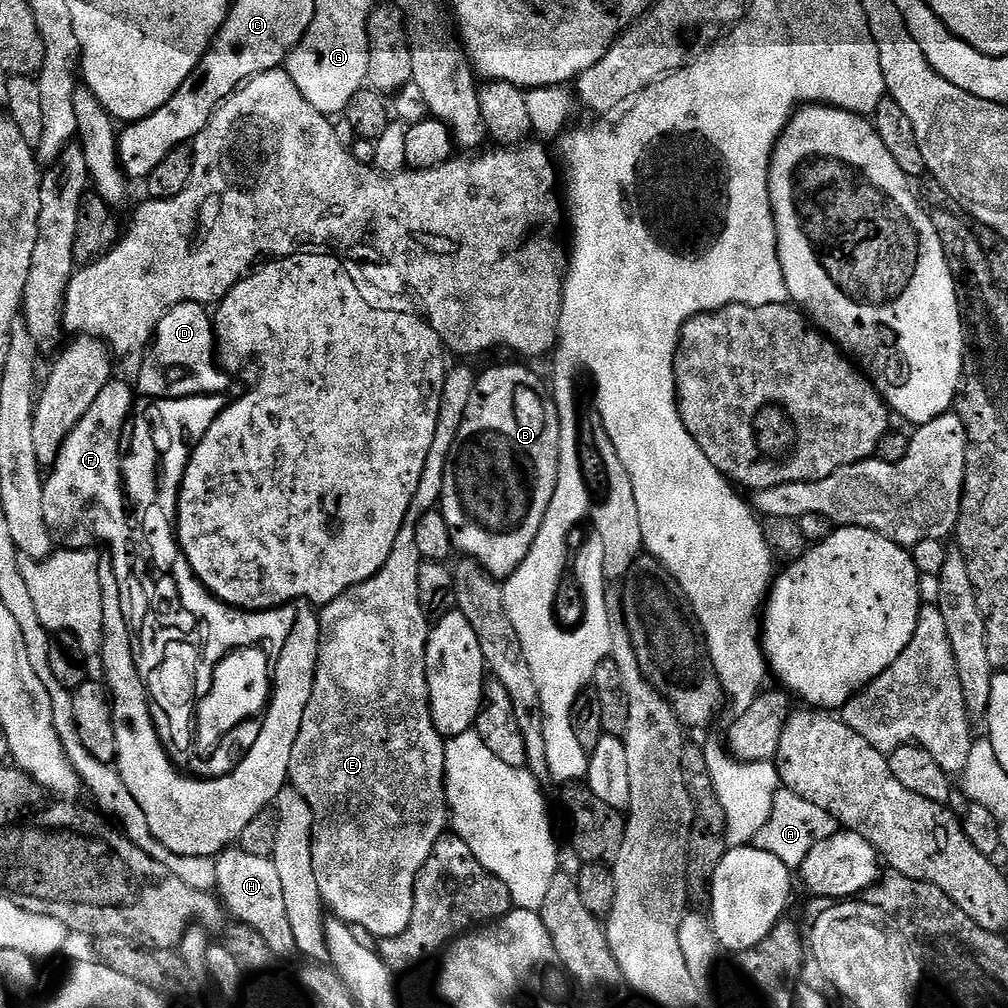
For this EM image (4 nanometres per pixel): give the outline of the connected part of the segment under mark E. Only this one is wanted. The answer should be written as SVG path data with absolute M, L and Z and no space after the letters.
M456 368L444 377L444 397L440 399L438 410L438 424L434 430L434 442L430 446L430 454L426 458L426 466L422 470L422 478L414 498L410 502L410 510L402 522L402 530L398 530L398 538L394 538L394 550L390 550L390 558L386 558L386 566L374 574L366 582L346 590L334 602L323 605L319 609L320 618L320 649L318 650L318 666L314 674L314 690L310 694L310 702L306 706L306 714L302 714L302 730L298 730L298 738L294 738L294 750L290 750L290 766L288 767L288 779L291 787L306 798L313 814L312 826L312 865L314 866L314 879L317 880L320 893L324 899L327 911L337 920L351 924L361 933L369 932L375 938L397 936L410 926L410 914L414 914L414 882L418 870L430 858L430 850L434 850L434 842L438 842L440 836L445 835L450 824L448 810L448 795L444 789L444 745L445 737L432 721L432 711L428 701L428 679L426 678L426 646L430 622L426 614L422 614L422 606L418 606L418 570L421 566L418 546L414 542L414 526L422 514L433 511L439 505L442 494L442 478L444 467L448 461L448 451L452 445L452 437L456 435L464 420L464 411L468 405L468 399L472 397L474 372L468 368Z

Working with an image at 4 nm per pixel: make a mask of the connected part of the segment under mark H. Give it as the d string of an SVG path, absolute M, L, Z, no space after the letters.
M238 846L229 847L215 857L218 882L215 891L225 909L238 916L239 923L248 924L262 934L264 941L274 950L295 949L294 930L290 930L290 918L286 914L286 902L278 870L267 856L246 854Z

